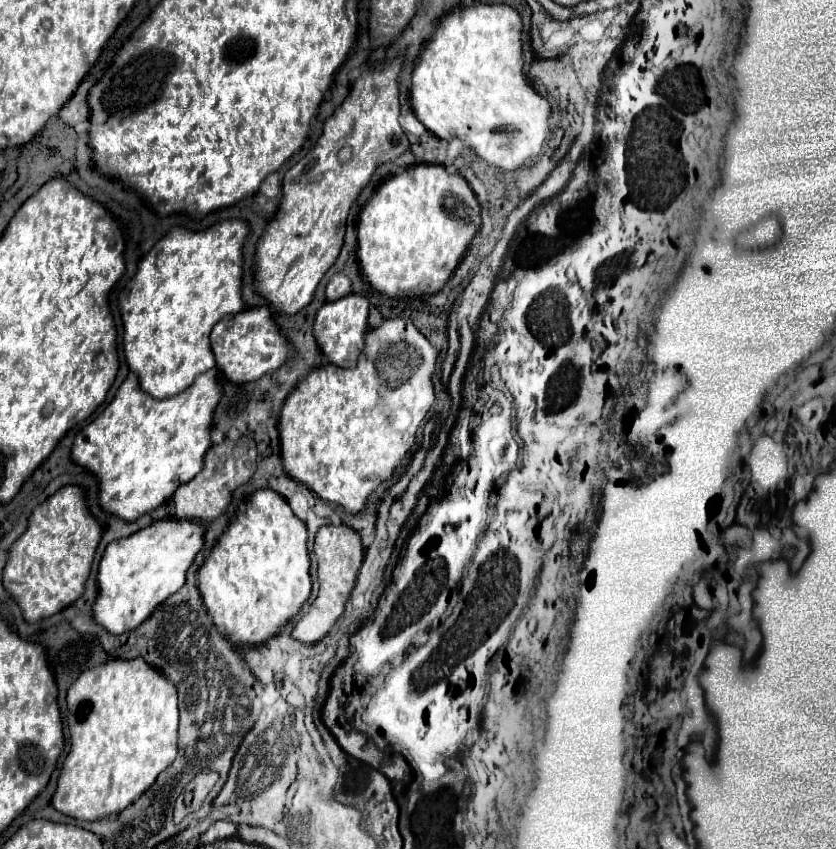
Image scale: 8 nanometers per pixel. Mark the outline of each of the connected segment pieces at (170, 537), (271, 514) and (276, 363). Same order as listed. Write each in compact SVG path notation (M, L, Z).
M195 518L155 520L151 526L111 542L99 564L99 596L93 606L97 624L115 634L135 630L149 618L155 606L185 584L185 574L203 546L205 526Z
M257 490L247 502L245 512L237 512L225 534L205 558L197 580L203 604L213 616L213 624L221 636L235 646L261 646L275 638L281 628L285 628L289 620L299 614L301 606L311 594L307 528L291 512L285 498L273 490Z
M269 306L247 308L239 314L221 318L211 332L211 348L217 358L217 368L229 382L235 384L259 380L261 376L279 370L281 364L287 364L293 358L293 344L279 332Z

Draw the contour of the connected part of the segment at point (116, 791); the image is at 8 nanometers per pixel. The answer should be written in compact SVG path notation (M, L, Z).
M141 656L133 660L107 660L105 664L85 670L67 692L67 708L71 752L67 754L57 782L57 792L51 800L53 808L61 814L79 820L97 820L109 814L119 814L137 796L141 796L177 756L177 686L161 676L161 672Z

